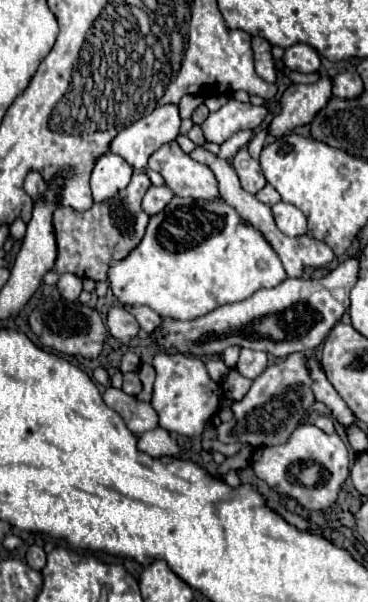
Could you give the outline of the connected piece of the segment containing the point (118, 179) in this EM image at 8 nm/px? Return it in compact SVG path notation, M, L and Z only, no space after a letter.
M103 155L91 173L93 201L105 201L125 189L131 181L133 169L119 155Z

